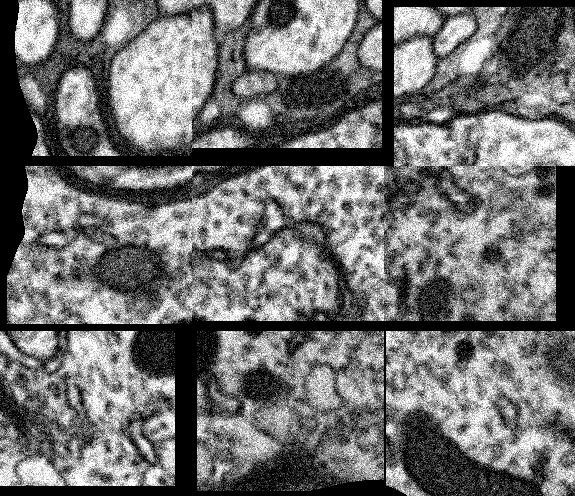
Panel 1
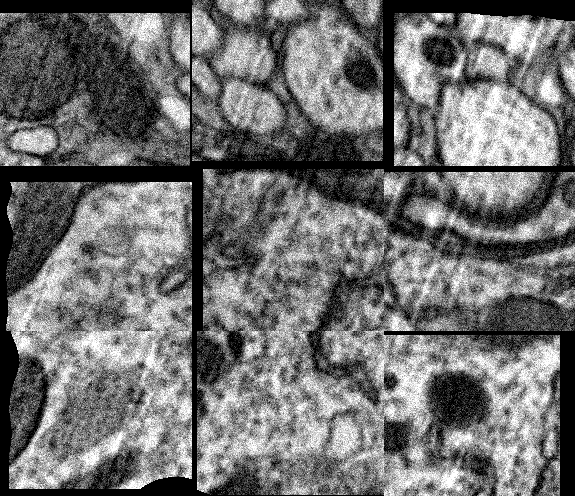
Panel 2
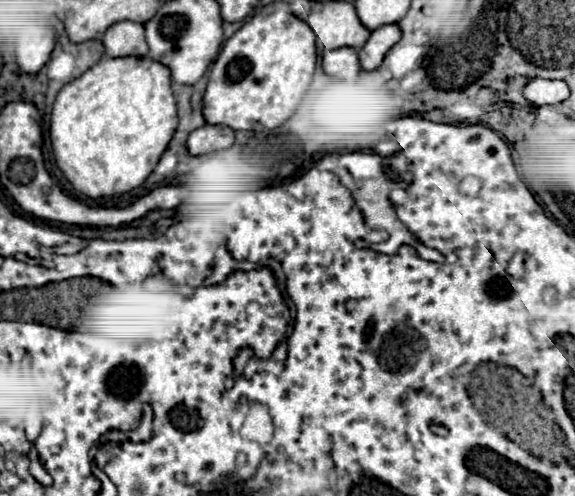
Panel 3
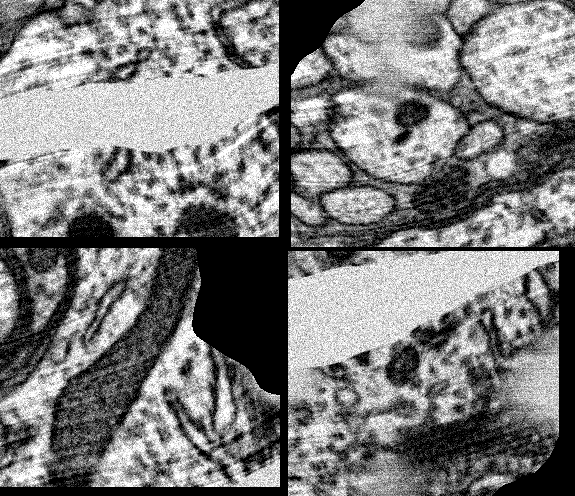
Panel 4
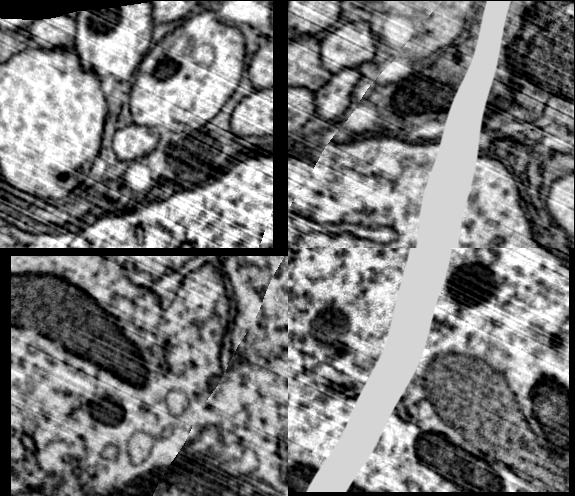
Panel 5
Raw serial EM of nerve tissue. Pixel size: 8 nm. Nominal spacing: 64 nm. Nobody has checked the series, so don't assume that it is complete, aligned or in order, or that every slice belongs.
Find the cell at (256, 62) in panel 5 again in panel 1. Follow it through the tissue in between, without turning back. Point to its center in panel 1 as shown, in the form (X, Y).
(407, 13)

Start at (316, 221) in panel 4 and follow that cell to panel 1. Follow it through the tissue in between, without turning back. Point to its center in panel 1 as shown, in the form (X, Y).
(461, 26)

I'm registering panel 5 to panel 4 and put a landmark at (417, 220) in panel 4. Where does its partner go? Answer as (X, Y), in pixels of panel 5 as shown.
(227, 156)

